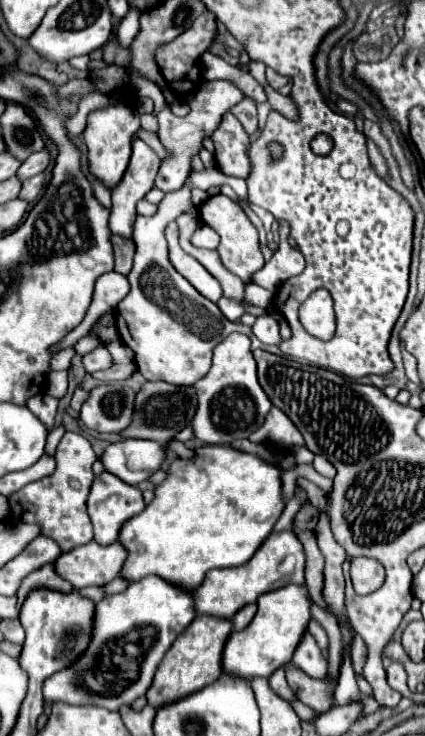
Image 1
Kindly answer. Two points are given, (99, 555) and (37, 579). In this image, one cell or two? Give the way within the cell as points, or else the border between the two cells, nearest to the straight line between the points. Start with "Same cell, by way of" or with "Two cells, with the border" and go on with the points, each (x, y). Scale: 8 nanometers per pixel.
Two cells, with the border (55, 563), (57, 573), (62, 578), (68, 580), (70, 584), (72, 584), (72, 586), (74, 587), (74, 591)

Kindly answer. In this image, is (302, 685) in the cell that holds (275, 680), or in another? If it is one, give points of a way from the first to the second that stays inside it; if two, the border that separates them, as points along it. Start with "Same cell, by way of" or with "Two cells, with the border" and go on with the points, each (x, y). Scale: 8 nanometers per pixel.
Two cells, with the border (285, 667), (288, 686), (292, 689), (293, 695), (295, 695), (295, 699)

